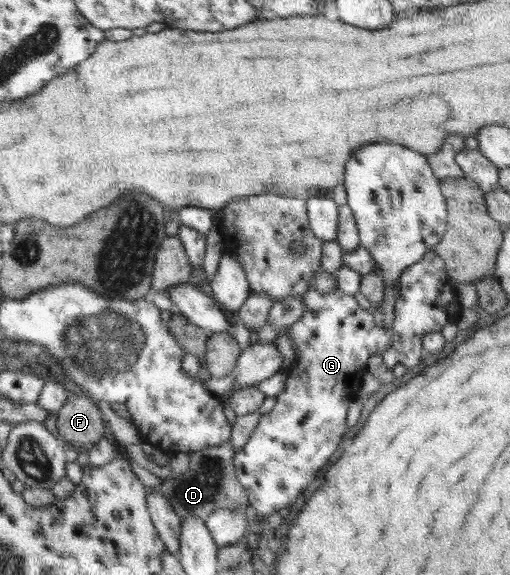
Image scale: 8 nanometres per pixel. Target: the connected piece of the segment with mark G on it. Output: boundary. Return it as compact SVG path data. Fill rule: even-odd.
M313 284L309 285L307 291L298 298L303 300L305 304L305 310L303 311L303 317L288 326L290 329L290 338L292 338L292 346L296 351L295 357L295 369L290 368L286 371L287 379L284 385L284 391L276 397L277 403L272 407L272 410L268 414L262 415L259 420L258 426L254 429L252 436L250 436L248 442L242 447L241 451L235 451L233 458L233 463L235 466L235 473L240 484L245 488L247 492L247 497L249 498L250 504L256 509L257 516L262 519L265 524L267 524L267 516L276 512L281 508L290 506L295 502L296 499L300 499L300 494L302 491L306 490L308 483L312 482L312 479L316 476L316 473L320 470L325 469L325 464L328 459L333 455L333 452L338 448L340 441L342 440L343 434L348 430L346 424L346 417L349 407L349 402L352 399L356 399L357 394L360 389L360 384L362 384L362 376L368 372L368 360L372 355L381 355L385 350L390 348L392 342L392 331L384 327L376 326L374 323L374 317L370 310L364 310L358 301L354 299L353 296L349 294L344 294L338 285L332 292L327 292L322 294L319 290L315 289Z

